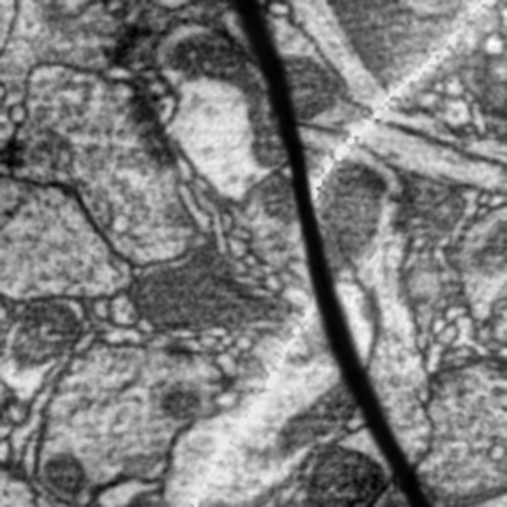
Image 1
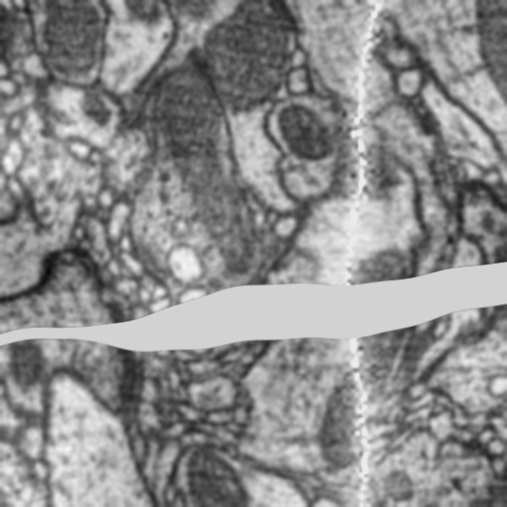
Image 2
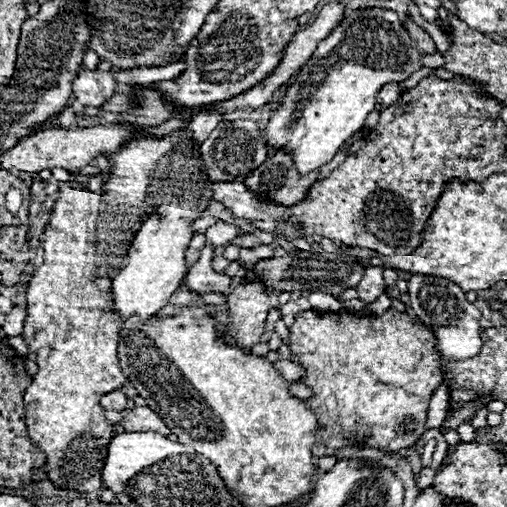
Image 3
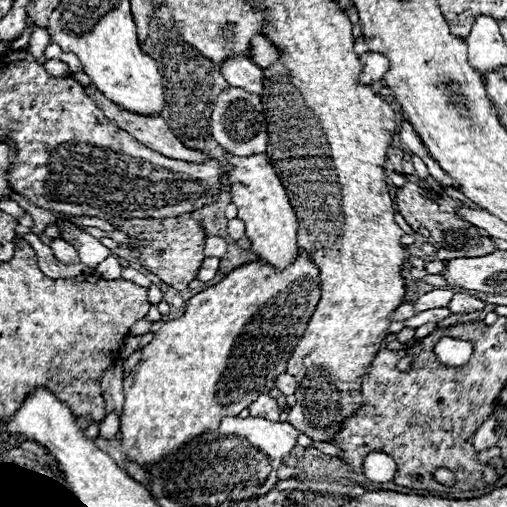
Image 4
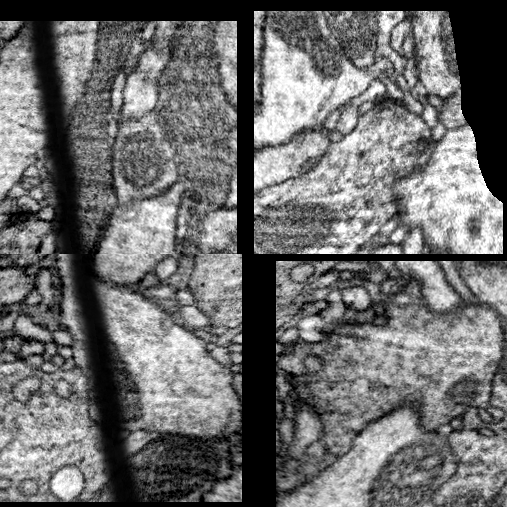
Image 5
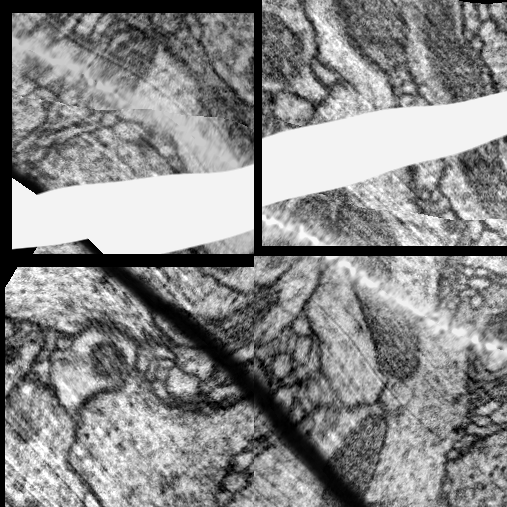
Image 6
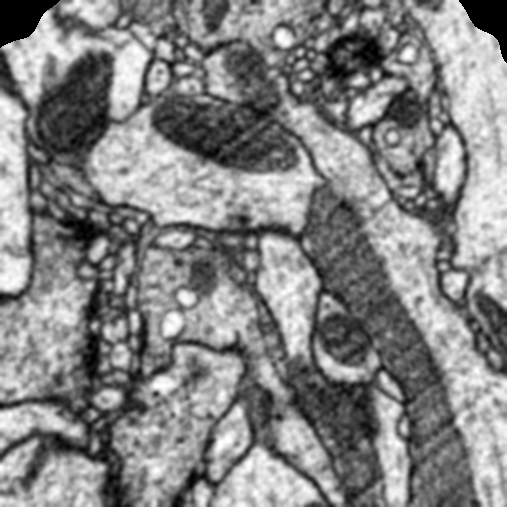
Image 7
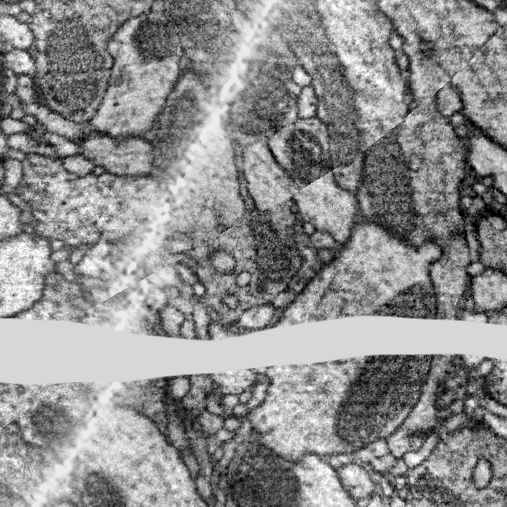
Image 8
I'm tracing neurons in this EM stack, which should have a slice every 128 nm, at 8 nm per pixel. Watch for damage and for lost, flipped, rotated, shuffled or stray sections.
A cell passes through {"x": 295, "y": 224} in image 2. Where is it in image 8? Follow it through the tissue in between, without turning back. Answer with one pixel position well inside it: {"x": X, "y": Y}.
{"x": 321, "y": 240}

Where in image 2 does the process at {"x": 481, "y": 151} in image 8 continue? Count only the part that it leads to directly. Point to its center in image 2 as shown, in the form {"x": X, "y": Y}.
{"x": 464, "y": 137}

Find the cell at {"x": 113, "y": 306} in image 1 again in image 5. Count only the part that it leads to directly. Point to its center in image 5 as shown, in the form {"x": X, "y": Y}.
{"x": 356, "y": 299}

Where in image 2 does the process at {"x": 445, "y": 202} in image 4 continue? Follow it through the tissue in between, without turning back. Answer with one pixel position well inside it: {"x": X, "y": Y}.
{"x": 464, "y": 372}

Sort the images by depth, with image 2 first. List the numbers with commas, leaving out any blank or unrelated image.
2, 8, 7, 5, 4, 6, 3, 1

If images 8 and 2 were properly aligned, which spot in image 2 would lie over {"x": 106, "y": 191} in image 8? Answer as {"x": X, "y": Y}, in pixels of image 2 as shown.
{"x": 119, "y": 148}

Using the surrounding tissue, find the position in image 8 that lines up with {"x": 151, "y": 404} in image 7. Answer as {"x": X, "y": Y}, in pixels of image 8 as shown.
{"x": 109, "y": 238}

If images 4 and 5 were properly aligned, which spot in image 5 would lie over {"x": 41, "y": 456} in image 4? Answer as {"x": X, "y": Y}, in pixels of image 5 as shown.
{"x": 380, "y": 482}

